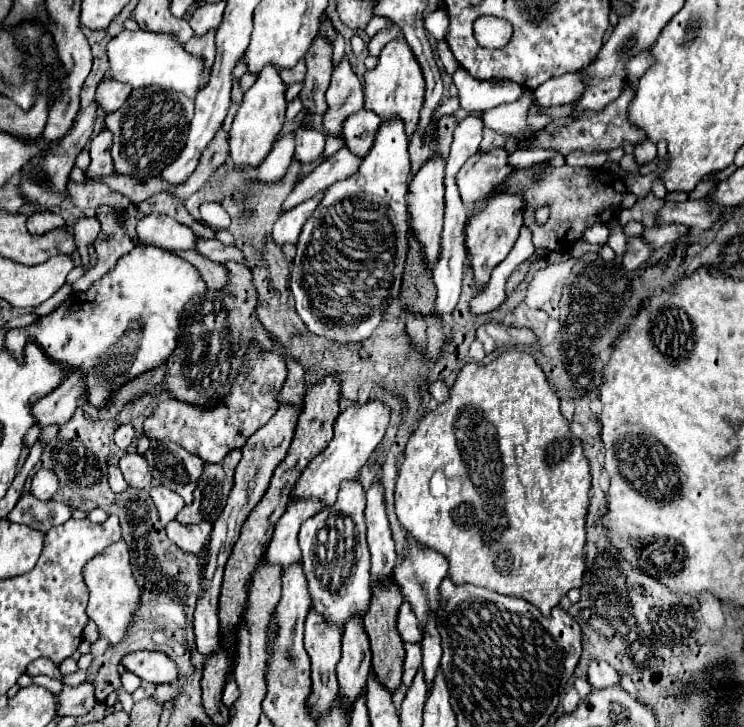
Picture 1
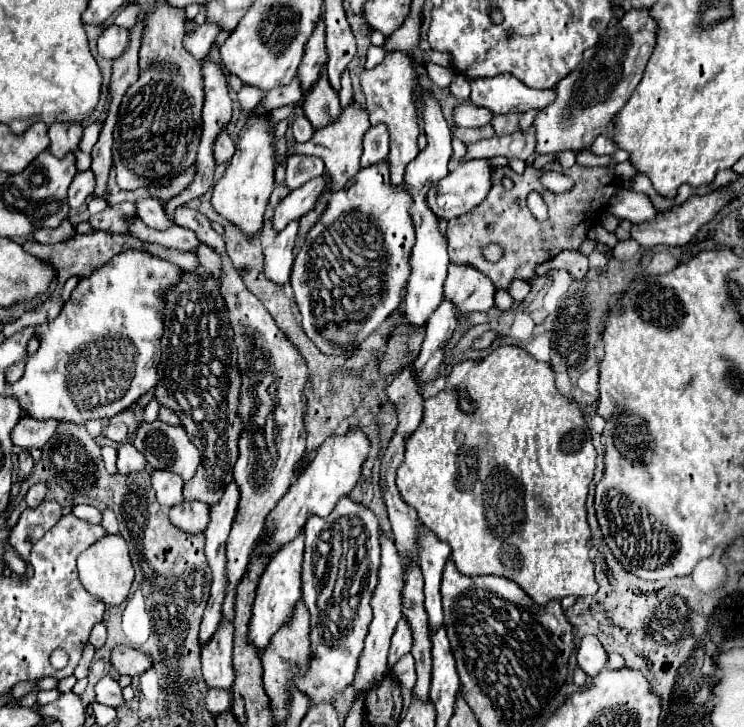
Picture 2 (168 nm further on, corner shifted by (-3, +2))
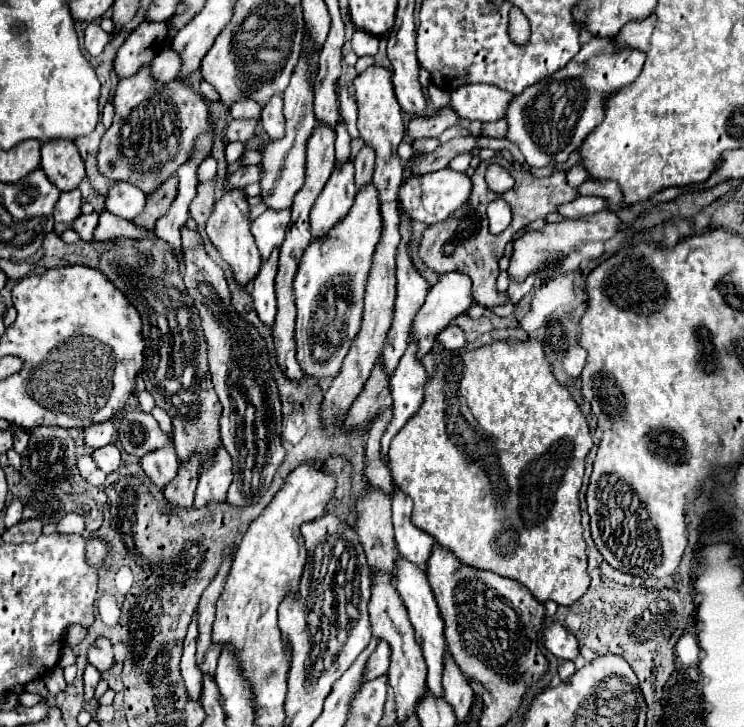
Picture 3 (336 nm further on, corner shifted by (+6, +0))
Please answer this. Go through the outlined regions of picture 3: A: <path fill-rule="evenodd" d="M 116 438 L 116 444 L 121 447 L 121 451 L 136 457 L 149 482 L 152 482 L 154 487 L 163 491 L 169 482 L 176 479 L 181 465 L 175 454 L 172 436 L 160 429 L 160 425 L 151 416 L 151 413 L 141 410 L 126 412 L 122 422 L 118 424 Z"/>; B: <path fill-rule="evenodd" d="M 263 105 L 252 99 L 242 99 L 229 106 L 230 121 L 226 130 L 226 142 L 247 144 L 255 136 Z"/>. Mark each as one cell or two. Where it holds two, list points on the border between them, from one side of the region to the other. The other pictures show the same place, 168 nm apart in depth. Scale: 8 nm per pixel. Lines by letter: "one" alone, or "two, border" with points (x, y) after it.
A: two, border (171, 443), (154, 451), (149, 451), (138, 460)
B: two, border (230, 119), (245, 118), (259, 119)

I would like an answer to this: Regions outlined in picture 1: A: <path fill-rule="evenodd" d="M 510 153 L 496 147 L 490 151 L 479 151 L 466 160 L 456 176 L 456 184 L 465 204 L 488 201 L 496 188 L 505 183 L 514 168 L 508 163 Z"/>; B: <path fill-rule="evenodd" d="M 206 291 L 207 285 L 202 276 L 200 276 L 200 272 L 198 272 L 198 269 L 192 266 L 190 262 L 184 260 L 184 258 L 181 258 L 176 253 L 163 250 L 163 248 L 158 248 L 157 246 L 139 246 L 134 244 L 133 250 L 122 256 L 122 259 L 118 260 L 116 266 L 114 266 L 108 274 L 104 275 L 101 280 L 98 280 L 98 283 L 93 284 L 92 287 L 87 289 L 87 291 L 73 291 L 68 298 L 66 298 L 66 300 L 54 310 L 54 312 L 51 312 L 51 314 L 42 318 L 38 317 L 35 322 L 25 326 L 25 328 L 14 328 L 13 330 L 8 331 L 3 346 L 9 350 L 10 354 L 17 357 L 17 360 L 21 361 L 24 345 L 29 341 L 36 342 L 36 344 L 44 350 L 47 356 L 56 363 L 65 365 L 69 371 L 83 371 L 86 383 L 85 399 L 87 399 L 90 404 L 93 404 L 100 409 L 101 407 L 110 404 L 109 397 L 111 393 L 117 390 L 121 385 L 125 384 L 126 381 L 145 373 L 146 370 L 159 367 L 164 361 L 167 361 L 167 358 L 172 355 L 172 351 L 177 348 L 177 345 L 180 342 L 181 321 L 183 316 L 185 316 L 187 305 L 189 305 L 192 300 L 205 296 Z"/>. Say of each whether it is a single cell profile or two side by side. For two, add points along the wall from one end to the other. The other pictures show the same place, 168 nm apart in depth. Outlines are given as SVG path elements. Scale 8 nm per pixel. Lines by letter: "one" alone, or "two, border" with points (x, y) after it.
A: one
B: one

